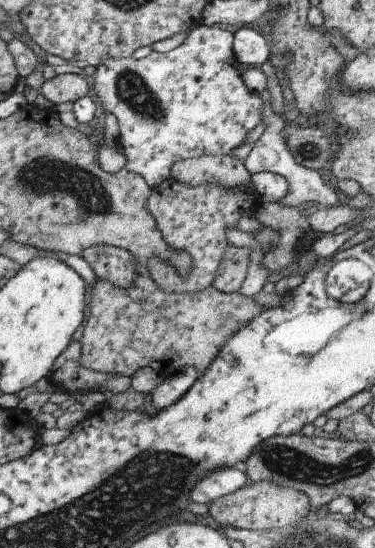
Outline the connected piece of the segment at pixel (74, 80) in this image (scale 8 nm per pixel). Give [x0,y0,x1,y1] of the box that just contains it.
[40,74,88,104]

